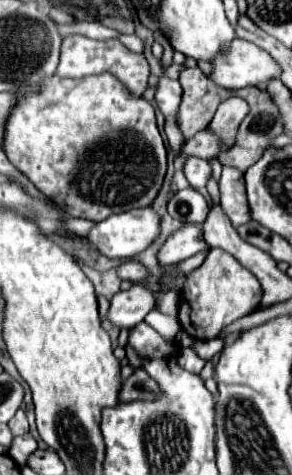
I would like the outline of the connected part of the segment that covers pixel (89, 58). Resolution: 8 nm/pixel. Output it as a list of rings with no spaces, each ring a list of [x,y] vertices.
[[[86,36],[64,38],[60,64],[58,64],[56,72],[58,72],[58,76],[64,76],[64,78],[82,78],[82,76],[88,76],[88,74],[112,72],[136,96],[140,96],[146,90],[148,76],[150,76],[150,68],[148,68],[148,62],[146,62],[144,54],[136,54],[136,52],[128,50],[116,38],[112,38],[112,40],[92,40],[92,38],[86,38]]]

